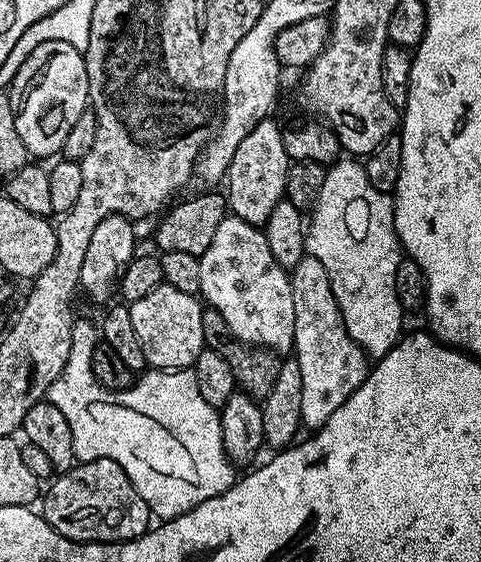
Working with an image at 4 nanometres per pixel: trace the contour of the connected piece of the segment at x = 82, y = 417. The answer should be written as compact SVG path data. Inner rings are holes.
M75 321L68 364L48 395L48 401L64 412L64 420L72 428L75 459L116 460L158 520L180 516L234 485L236 467L224 452L219 411L200 396L193 369L150 368L130 389L106 390L93 375L93 350L99 342L100 330L95 323Z

